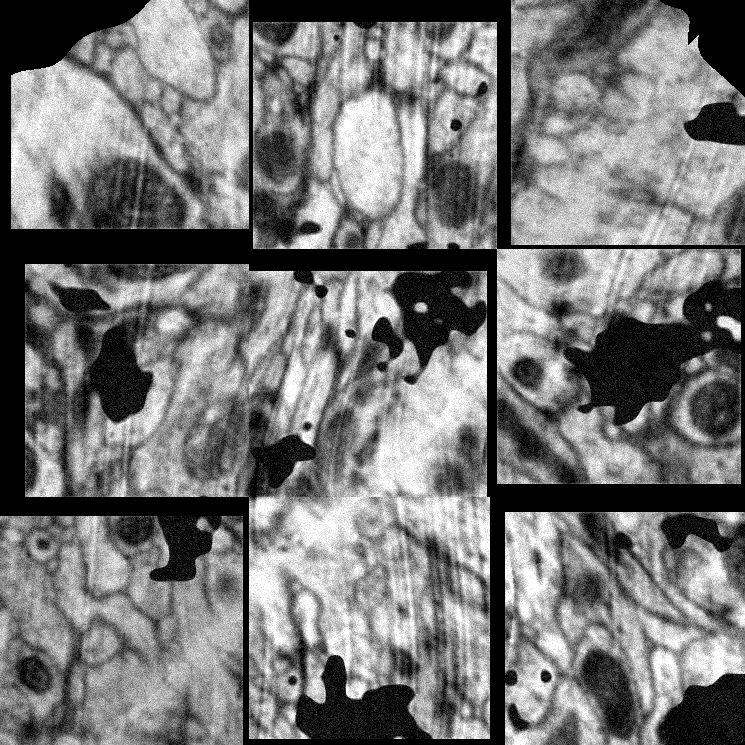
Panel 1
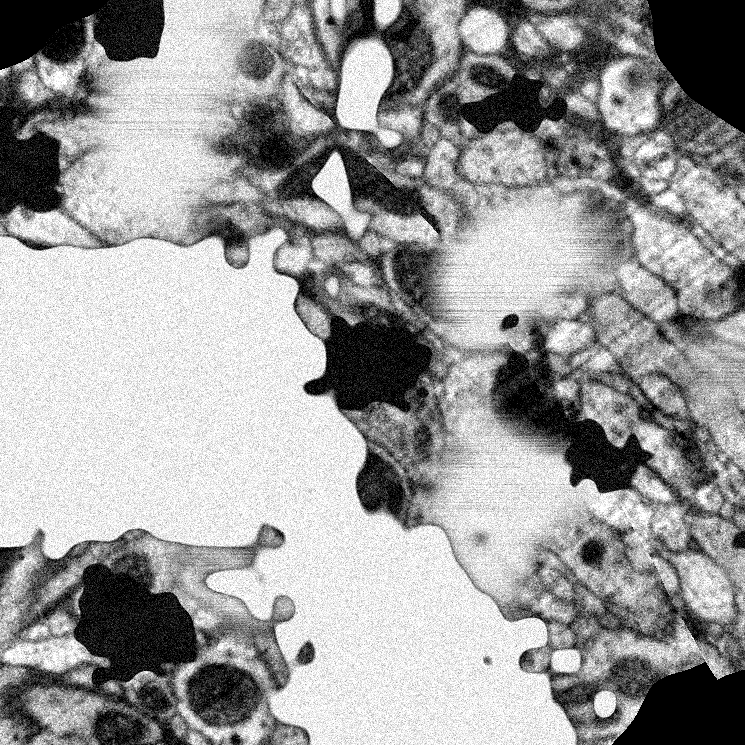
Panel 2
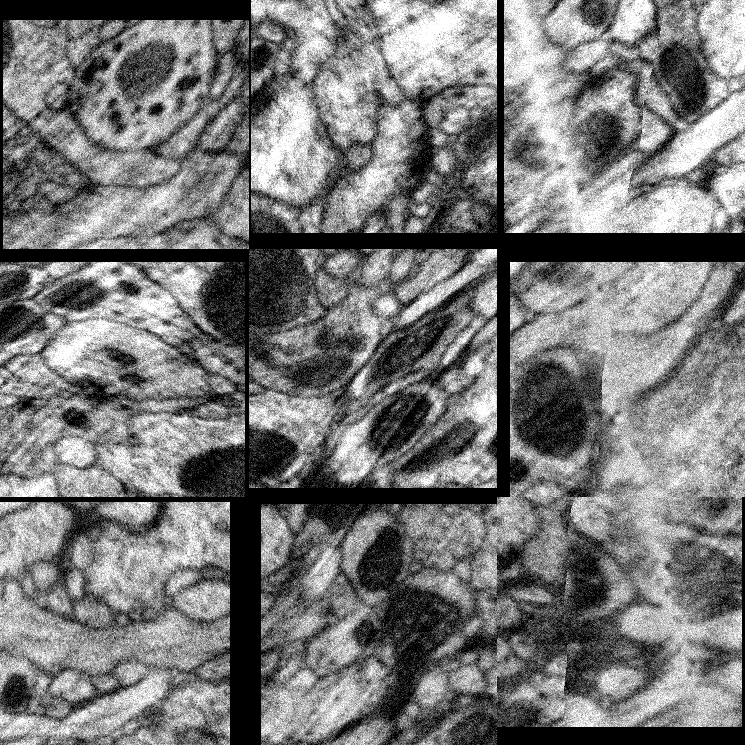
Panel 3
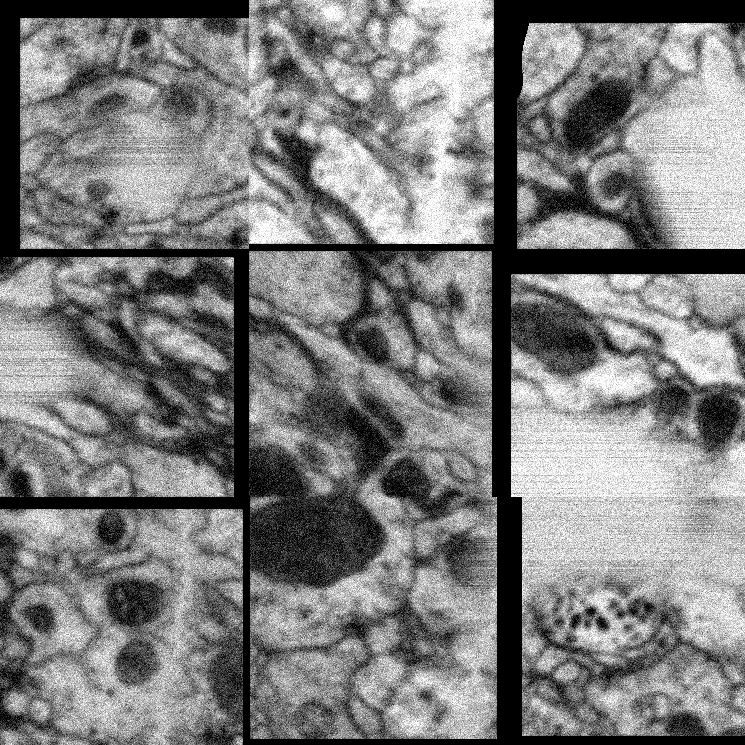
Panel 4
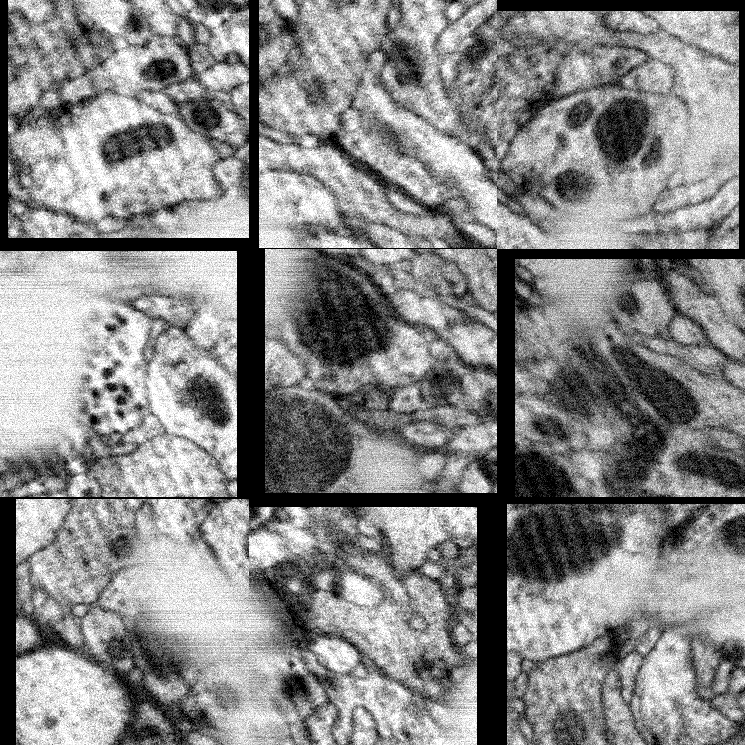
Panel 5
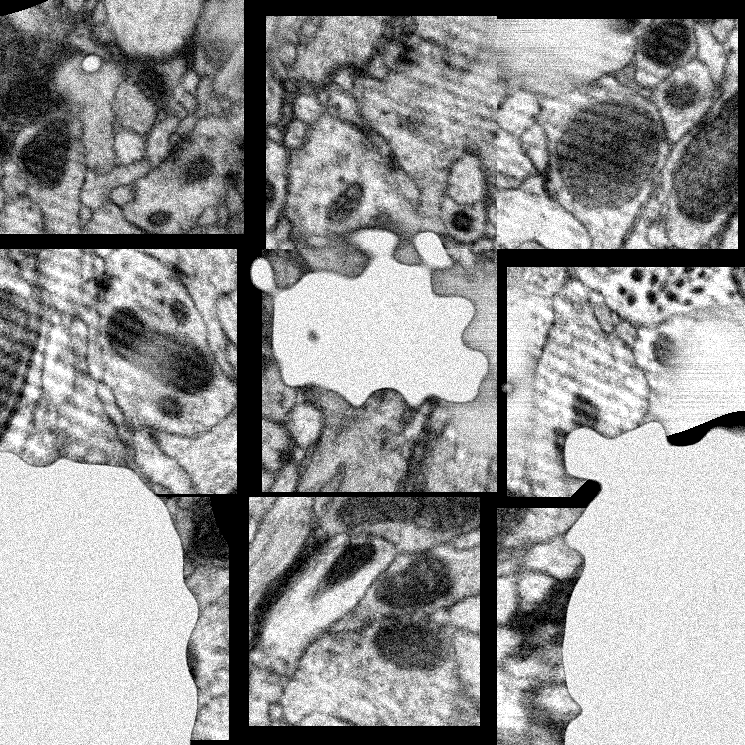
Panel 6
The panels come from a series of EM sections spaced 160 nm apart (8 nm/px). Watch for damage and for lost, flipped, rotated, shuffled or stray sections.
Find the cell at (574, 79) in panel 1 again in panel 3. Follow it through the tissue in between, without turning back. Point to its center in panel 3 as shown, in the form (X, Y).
(582, 58)

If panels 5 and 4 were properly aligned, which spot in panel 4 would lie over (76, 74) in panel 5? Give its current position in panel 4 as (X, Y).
(73, 597)

